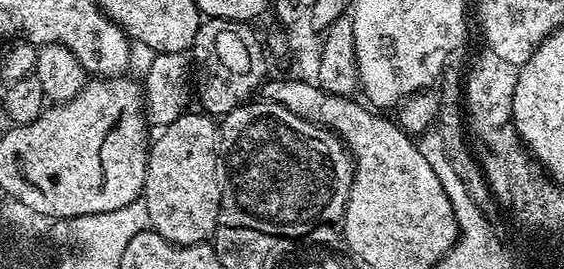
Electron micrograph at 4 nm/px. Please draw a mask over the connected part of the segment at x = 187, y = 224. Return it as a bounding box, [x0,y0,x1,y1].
[146,111,220,245]

